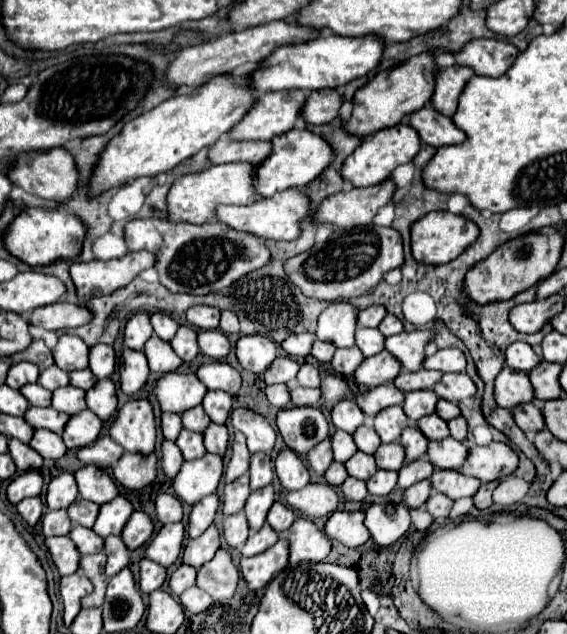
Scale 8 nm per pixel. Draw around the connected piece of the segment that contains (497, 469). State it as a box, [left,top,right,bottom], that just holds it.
[461,442,517,482]

